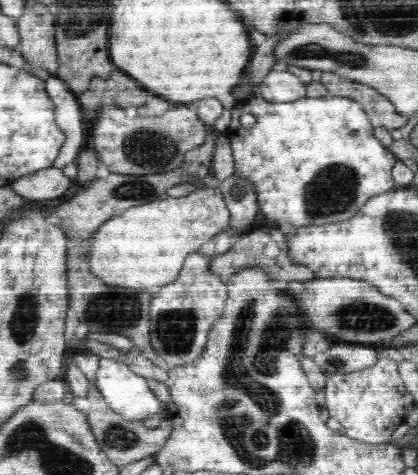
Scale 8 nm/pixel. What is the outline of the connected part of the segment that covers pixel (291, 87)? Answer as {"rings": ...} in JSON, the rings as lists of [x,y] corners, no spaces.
{"rings":[[[273,69],[265,77],[259,96],[272,102],[290,102],[307,97],[307,85],[298,75]]]}

